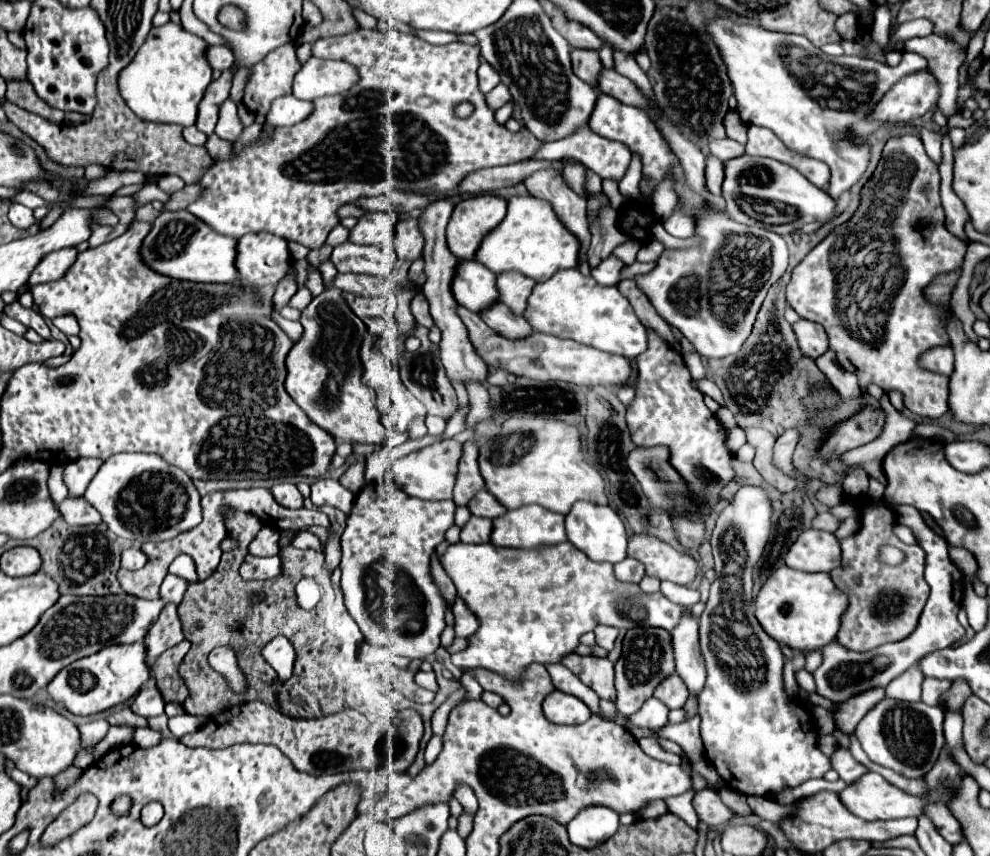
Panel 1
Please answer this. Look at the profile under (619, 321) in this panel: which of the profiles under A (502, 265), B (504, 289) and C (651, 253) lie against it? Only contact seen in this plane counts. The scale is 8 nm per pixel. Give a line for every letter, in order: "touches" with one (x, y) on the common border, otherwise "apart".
A: touches (556, 272)
B: touches (527, 298)
C: apart

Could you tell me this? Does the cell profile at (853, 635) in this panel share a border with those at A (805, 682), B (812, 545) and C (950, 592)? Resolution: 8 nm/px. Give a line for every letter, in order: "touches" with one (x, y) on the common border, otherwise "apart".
A: apart
B: touches (840, 556)
C: touches (918, 620)

